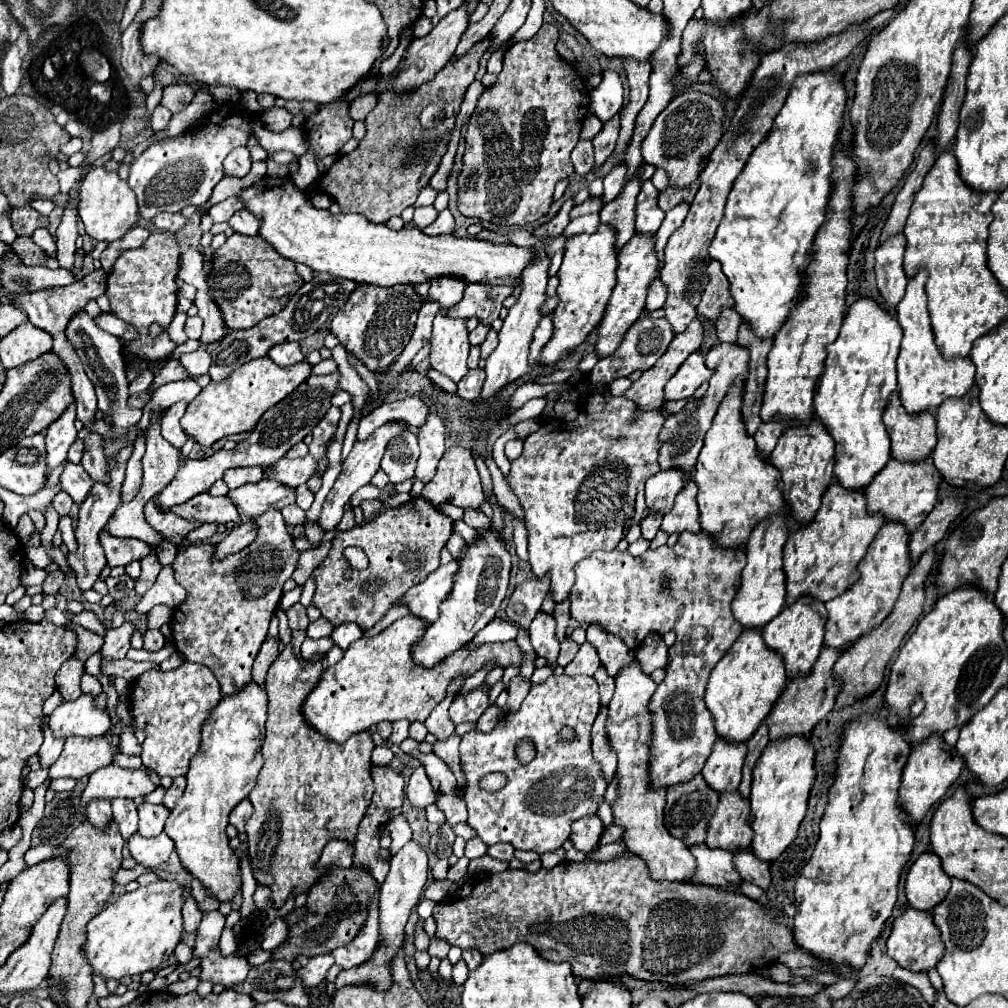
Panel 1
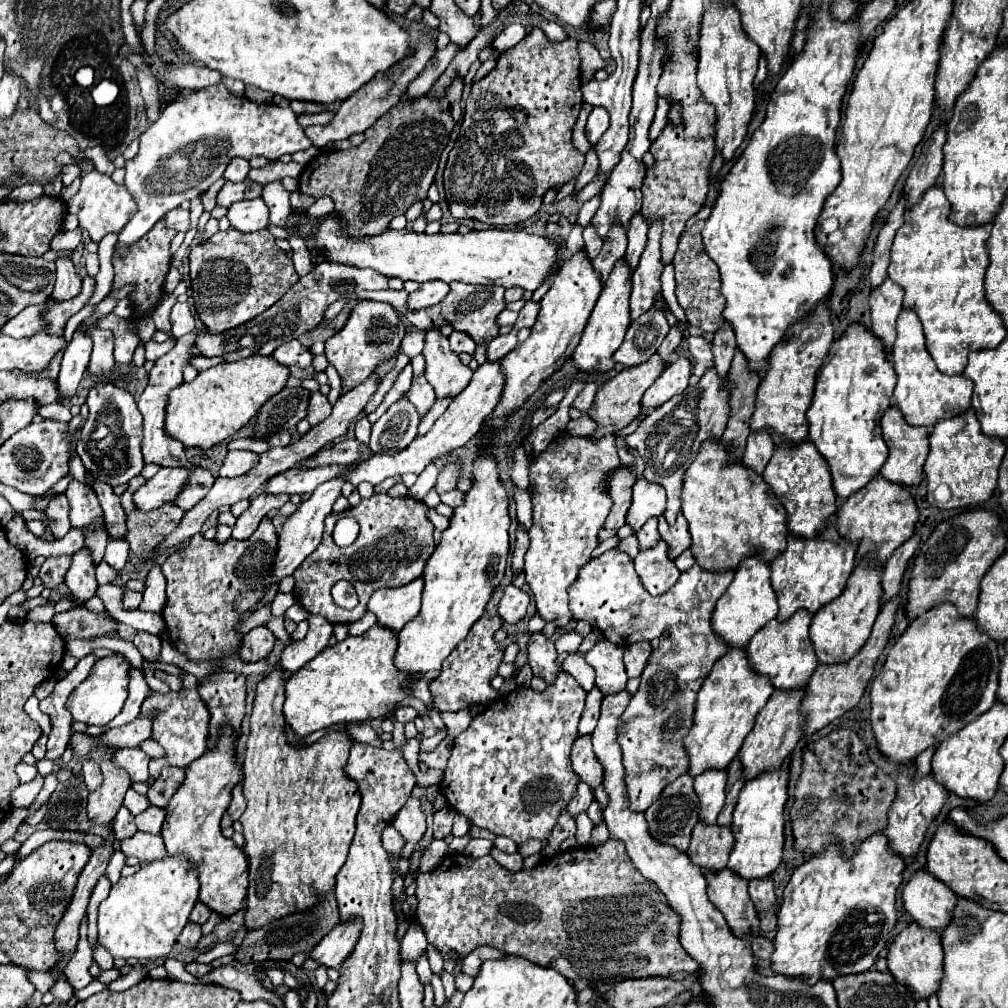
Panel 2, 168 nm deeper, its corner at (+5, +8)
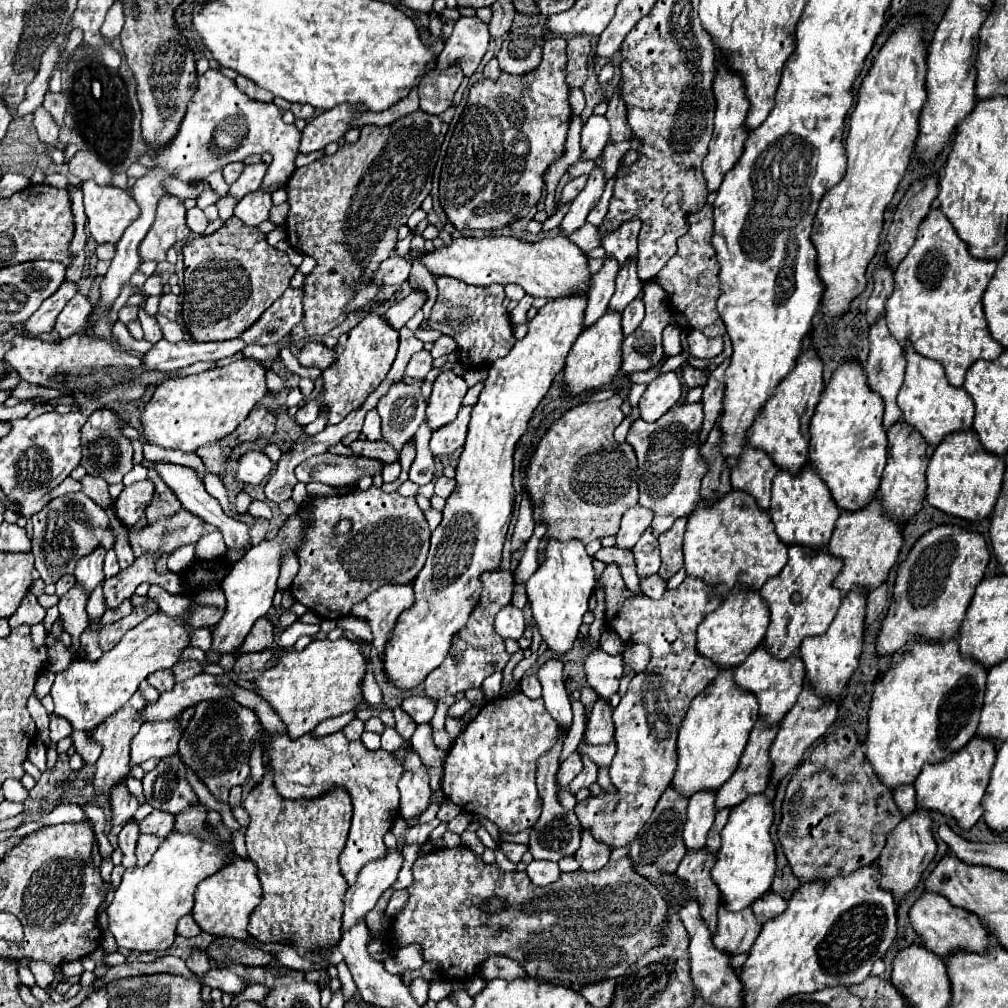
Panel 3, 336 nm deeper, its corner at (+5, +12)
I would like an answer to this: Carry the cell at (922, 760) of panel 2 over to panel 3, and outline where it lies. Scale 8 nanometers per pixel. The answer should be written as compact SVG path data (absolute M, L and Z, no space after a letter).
M909 783L909 785L899 785L899 787L893 791L893 797L895 797L895 803L899 805L899 809L903 811L903 815L913 813L913 809L917 807L913 783Z

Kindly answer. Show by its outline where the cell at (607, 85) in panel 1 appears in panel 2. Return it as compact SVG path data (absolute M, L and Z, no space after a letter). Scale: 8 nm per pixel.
M593 107L593 113L589 115L587 129L585 129L589 143L595 145L607 129L609 129L609 115L607 115L607 111L603 111L603 107Z

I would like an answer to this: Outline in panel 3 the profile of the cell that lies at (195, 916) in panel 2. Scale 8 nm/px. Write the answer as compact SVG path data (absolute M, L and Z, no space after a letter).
M185 915L185 917L181 917L181 921L177 925L177 933L183 935L183 937L195 937L195 935L201 933L201 927L195 925L193 915Z

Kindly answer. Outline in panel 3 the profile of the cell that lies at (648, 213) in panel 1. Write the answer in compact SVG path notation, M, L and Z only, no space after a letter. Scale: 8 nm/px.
M627 259L627 263L623 263L617 275L617 287L609 301L609 309L623 311L639 295L639 287L641 287L641 279L637 277L637 261Z

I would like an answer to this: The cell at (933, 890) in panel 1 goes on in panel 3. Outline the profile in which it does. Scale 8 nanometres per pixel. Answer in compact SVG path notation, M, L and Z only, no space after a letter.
M925 891L913 903L913 907L909 911L909 919L911 919L911 927L921 937L921 943L937 955L945 957L955 949L969 949L969 951L979 951L979 953L983 949L987 949L987 931L985 931L981 919L965 909L957 909L955 905L949 903L947 897L943 897L939 893Z

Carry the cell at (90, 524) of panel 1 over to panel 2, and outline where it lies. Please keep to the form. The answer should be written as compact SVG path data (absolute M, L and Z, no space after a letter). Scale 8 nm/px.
M79 549L73 555L73 565L67 573L65 585L69 589L71 601L75 607L85 605L97 591L97 581L95 581L95 565L91 563L91 557L87 555L87 549Z

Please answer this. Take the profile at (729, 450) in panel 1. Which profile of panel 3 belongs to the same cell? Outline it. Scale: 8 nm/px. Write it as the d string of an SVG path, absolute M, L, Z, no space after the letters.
M731 489L727 495L721 495L715 499L715 507L699 507L699 501L695 503L695 511L687 517L687 531L683 541L683 553L685 553L685 571L687 575L699 577L709 585L721 585L719 593L727 595L737 583L745 587L759 587L769 579L775 577L787 563L787 545L777 537L775 525L771 521L769 511L757 507L755 497L747 495L745 491Z

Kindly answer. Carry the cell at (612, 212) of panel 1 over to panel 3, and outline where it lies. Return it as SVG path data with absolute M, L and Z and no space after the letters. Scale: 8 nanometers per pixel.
M605 257L603 267L591 275L589 303L585 309L585 327L593 325L605 313L607 303L615 291L617 271L619 271L619 263L615 263L611 257Z

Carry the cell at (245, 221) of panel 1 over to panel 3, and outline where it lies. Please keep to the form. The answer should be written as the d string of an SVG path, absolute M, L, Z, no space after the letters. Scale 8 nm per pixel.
M257 189L253 193L247 193L239 203L235 205L235 217L239 217L245 225L259 225L269 219L271 211L271 195L263 189Z

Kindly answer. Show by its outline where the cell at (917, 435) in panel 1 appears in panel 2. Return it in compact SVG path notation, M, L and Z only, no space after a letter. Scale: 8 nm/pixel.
M889 407L881 419L881 429L883 429L883 439L889 447L889 459L881 469L881 475L889 479L891 483L903 485L903 487L913 487L919 485L923 479L923 463L929 455L929 433L925 427L911 427L901 411L897 407Z

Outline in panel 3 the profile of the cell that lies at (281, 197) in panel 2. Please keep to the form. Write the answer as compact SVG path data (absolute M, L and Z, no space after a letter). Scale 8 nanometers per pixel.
M217 69L205 71L199 77L197 91L187 105L187 113L179 125L177 135L161 149L153 151L155 167L149 167L149 173L139 177L131 189L133 197L137 199L137 205L141 207L141 215L137 221L133 221L127 227L127 231L115 245L115 257L111 259L111 267L99 285L101 287L99 303L91 309L91 319L87 319L87 325L83 327L83 331L79 331L79 335L89 335L93 331L99 317L113 305L123 285L129 283L131 275L139 269L141 259L137 247L151 229L151 223L155 221L155 207L159 199L163 195L169 195L163 185L165 179L175 177L185 183L197 183L197 181L205 181L213 171L221 171L225 165L233 161L245 159L253 153L271 153L272 162L262 185L269 187L275 183L287 183L287 179L295 171L295 155L299 153L299 139L301 139L301 131L295 125L287 125L283 121L283 115L275 103L253 101L243 91L239 91L233 79L221 75Z

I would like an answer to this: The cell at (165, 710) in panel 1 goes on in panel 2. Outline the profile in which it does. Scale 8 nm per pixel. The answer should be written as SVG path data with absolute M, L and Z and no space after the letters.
M183 673L181 677L185 689L175 693L169 691L165 695L161 693L153 693L145 703L141 713L153 713L155 715L155 723L153 723L153 739L165 749L165 757L163 759L153 759L149 761L149 775L153 779L159 777L159 771L165 765L175 765L175 767L187 767L189 763L193 763L195 759L199 759L205 749L207 749L207 709L203 707L203 701L199 699L197 693L197 679L191 673Z

